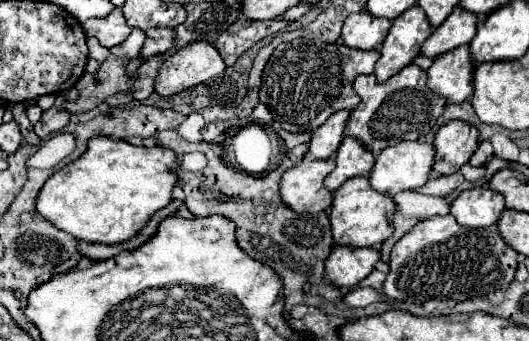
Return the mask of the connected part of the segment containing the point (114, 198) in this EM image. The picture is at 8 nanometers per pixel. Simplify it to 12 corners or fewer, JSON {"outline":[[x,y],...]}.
{"outline":[[95,136],[37,212],[77,240],[135,238],[173,200],[177,154]]}

